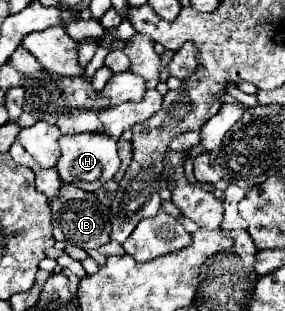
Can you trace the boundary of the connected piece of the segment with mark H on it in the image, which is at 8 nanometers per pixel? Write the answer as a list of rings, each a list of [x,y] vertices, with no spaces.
[[[75,134],[75,136],[61,136],[61,158],[57,162],[57,172],[61,180],[79,186],[85,192],[99,190],[107,180],[115,176],[119,170],[119,154],[117,154],[117,142],[115,138],[107,134]]]

